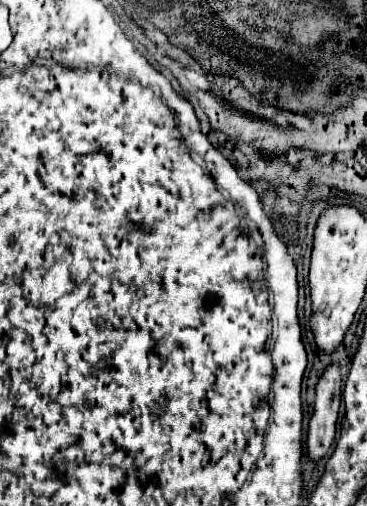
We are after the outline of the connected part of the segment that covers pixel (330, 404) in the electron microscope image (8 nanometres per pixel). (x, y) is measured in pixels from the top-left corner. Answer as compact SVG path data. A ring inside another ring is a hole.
M330 365L316 385L316 405L314 405L314 415L310 417L308 441L306 441L306 455L310 461L322 459L334 441L340 391L342 391L340 367Z

